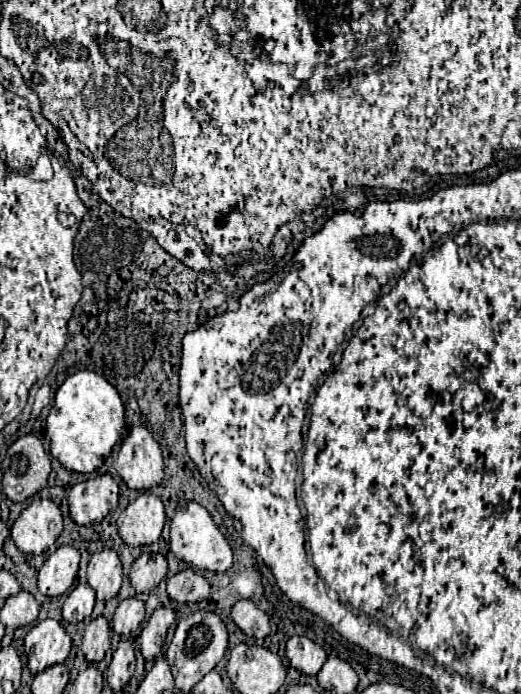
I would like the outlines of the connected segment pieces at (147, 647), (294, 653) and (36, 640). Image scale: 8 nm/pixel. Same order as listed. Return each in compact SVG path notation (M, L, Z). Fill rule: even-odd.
M157 608L139 636L139 646L145 662L153 660L163 652L167 630L175 624L175 612L171 608Z
M293 636L287 640L287 658L291 666L297 668L299 672L307 676L317 676L317 672L327 660L327 654L307 636Z
M43 620L35 624L25 636L27 668L31 674L39 674L49 666L63 664L71 652L71 638L57 620Z

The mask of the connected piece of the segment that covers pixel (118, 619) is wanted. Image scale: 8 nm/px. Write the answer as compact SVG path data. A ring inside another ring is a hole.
M127 598L115 610L113 632L127 640L129 636L133 636L139 630L143 618L145 618L145 606L143 606L143 602L137 600L137 598Z

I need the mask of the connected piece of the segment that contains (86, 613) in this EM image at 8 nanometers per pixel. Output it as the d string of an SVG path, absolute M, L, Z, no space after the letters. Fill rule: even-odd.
M77 584L75 590L63 602L63 620L65 622L81 622L91 616L95 604L95 592L89 584Z

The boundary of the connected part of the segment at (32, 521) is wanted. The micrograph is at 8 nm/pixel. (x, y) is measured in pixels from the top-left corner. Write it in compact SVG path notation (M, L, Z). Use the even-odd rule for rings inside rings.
M37 498L15 520L11 528L11 538L21 552L39 556L55 544L61 532L63 516L59 506L49 498Z

